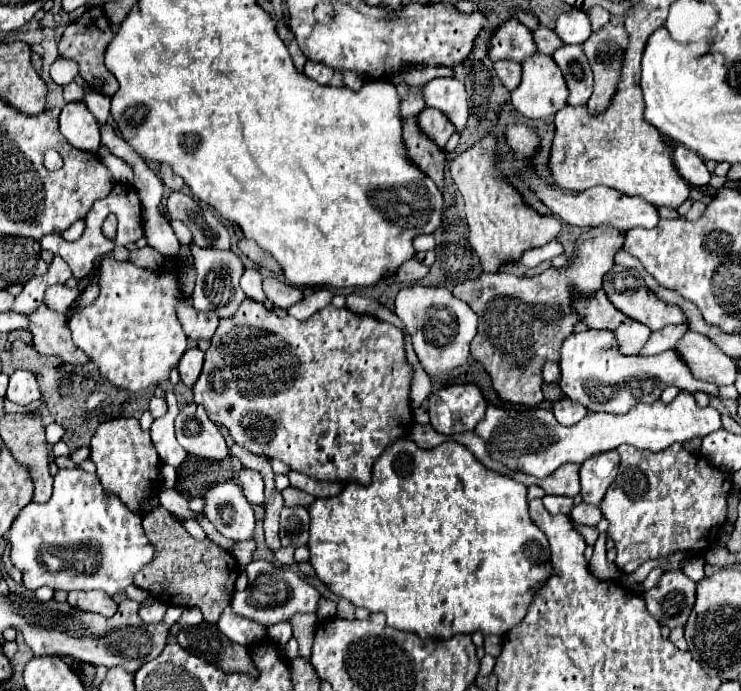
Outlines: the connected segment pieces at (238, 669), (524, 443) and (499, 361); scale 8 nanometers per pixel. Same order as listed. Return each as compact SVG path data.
M202 621L200 625L184 627L176 633L176 641L190 653L204 657L226 673L254 673L248 647L230 641L218 625Z
M680 391L678 397L670 403L664 403L660 399L650 405L642 403L630 409L630 413L626 415L588 413L580 423L570 427L560 425L552 411L546 409L508 411L490 405L484 419L476 425L474 433L486 441L492 459L504 463L510 469L518 469L538 479L544 479L564 463L584 463L592 455L612 451L622 443L630 443L638 449L662 451L672 443L684 443L694 437L702 439L720 427L720 413L714 407L702 409L696 405L692 393Z
M600 225L578 239L578 249L568 267L562 269L546 269L536 277L516 277L512 273L480 273L476 279L468 279L454 287L454 297L466 301L474 313L478 315L478 333L472 341L472 357L484 365L488 375L492 377L494 389L500 393L504 401L536 407L544 401L542 395L542 365L546 361L558 361L562 341L574 331L574 325L580 323L580 317L572 309L574 293L594 293L602 289L602 277L614 265L614 255L622 249L626 233L618 233L618 229L610 229L610 225Z

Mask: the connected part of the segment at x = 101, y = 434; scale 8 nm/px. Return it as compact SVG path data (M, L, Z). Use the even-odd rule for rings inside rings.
M112 419L98 427L98 431L92 437L90 443L90 459L98 467L98 479L106 487L108 493L118 495L130 509L140 513L140 501L150 495L150 491L158 491L158 471L160 471L160 459L158 453L150 441L150 433L142 431L138 419Z

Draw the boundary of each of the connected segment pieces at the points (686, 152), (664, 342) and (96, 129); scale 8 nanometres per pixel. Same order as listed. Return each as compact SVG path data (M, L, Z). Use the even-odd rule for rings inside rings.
M678 145L674 151L674 165L678 169L678 173L696 187L708 185L710 181L710 171L706 169L702 157L690 149L686 149L684 145Z
M668 325L668 327L652 333L652 337L648 337L646 345L642 347L640 355L656 355L660 351L670 349L672 343L676 343L686 331L688 331L686 325Z
M82 101L68 103L60 115L60 131L70 145L96 153L100 149L100 125Z

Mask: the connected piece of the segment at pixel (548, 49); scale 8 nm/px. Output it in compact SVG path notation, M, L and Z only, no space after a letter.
M538 27L536 31L532 31L534 35L534 41L536 41L536 47L540 53L546 53L546 55L552 55L554 49L562 47L562 41L560 37L552 31L552 29L546 29L546 27Z

